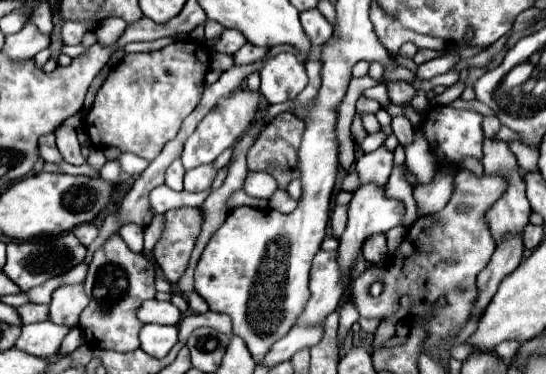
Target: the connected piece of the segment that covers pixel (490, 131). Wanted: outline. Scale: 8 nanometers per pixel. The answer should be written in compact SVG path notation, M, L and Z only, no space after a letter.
M485 116L483 120L483 132L485 132L485 138L495 138L497 132L501 128L501 122L497 120L497 116Z

